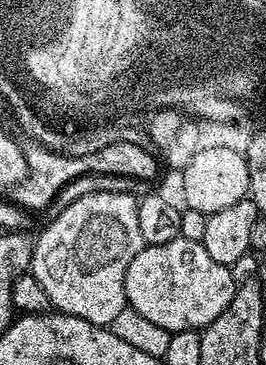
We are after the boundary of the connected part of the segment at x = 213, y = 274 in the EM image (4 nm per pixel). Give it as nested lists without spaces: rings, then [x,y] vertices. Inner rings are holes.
[[[179,236],[170,239],[170,243],[145,245],[130,263],[127,306],[168,335],[187,329],[201,331],[214,323],[226,307],[230,307],[238,286],[232,273],[229,266],[210,259],[203,241]]]

